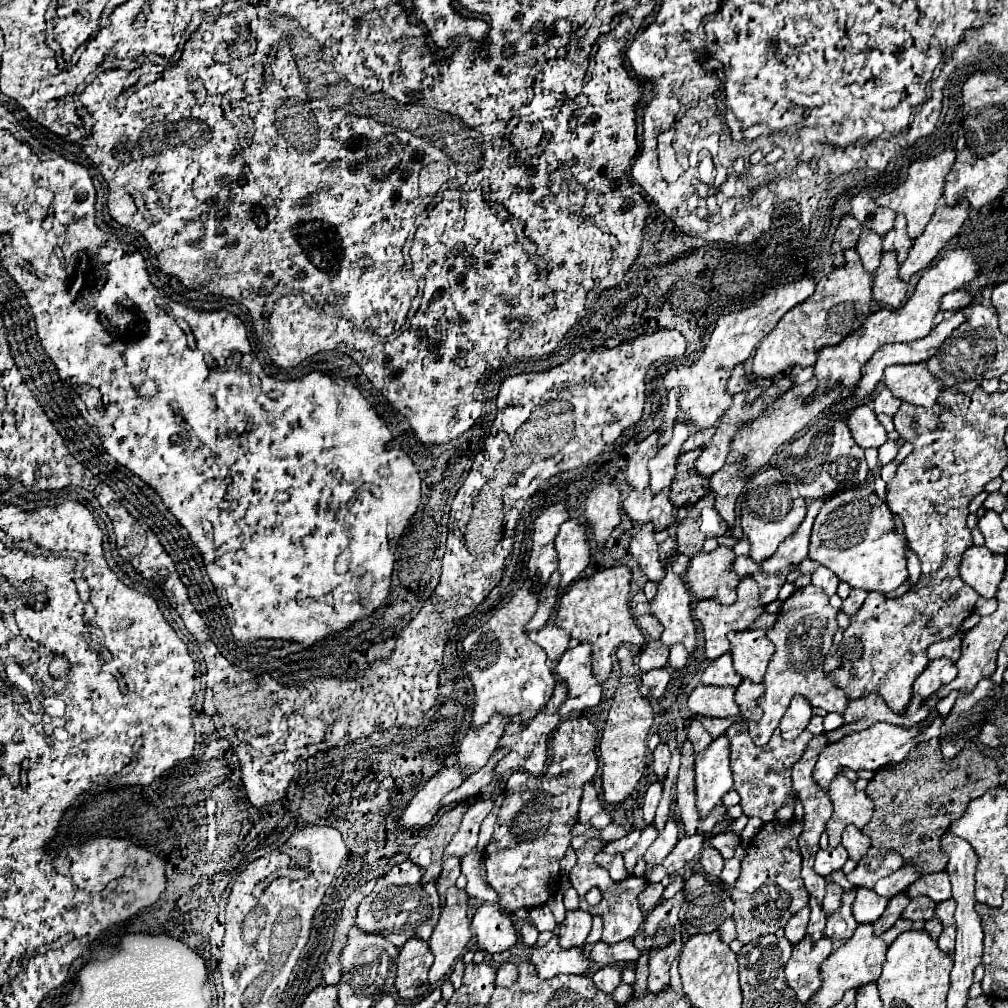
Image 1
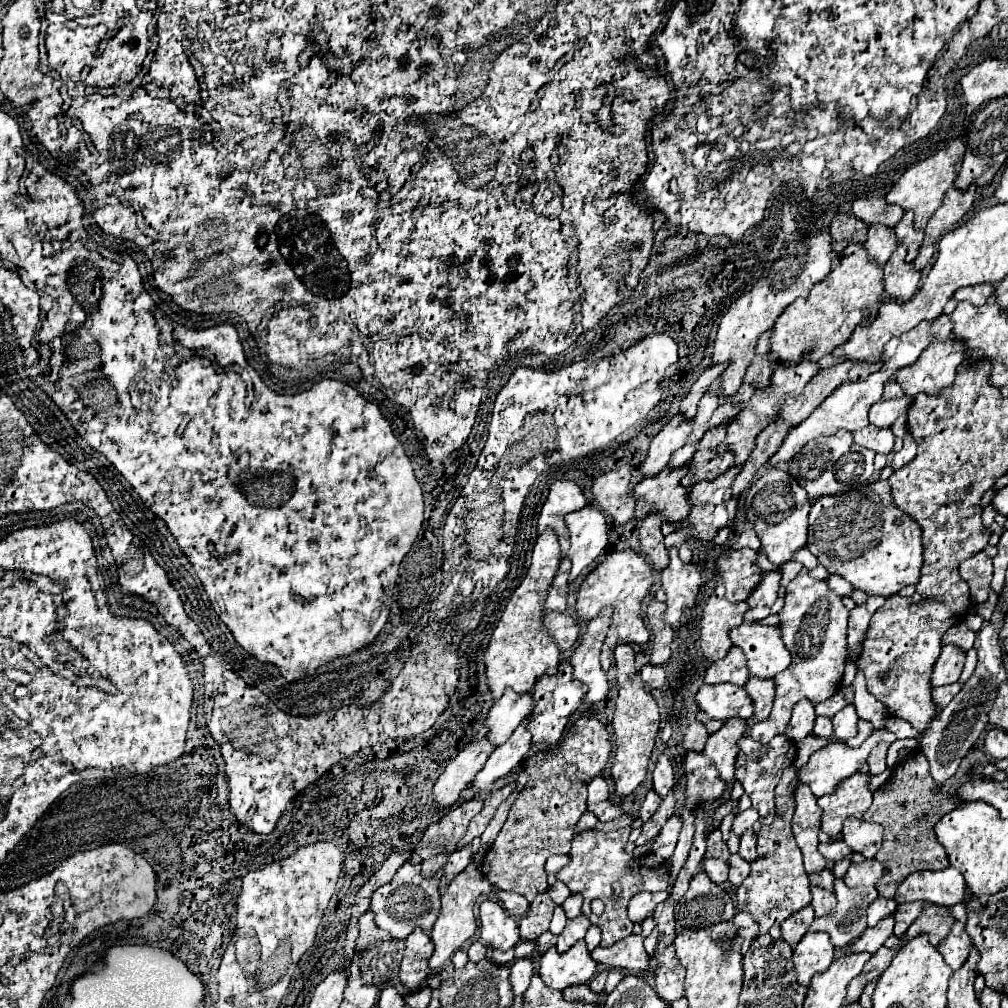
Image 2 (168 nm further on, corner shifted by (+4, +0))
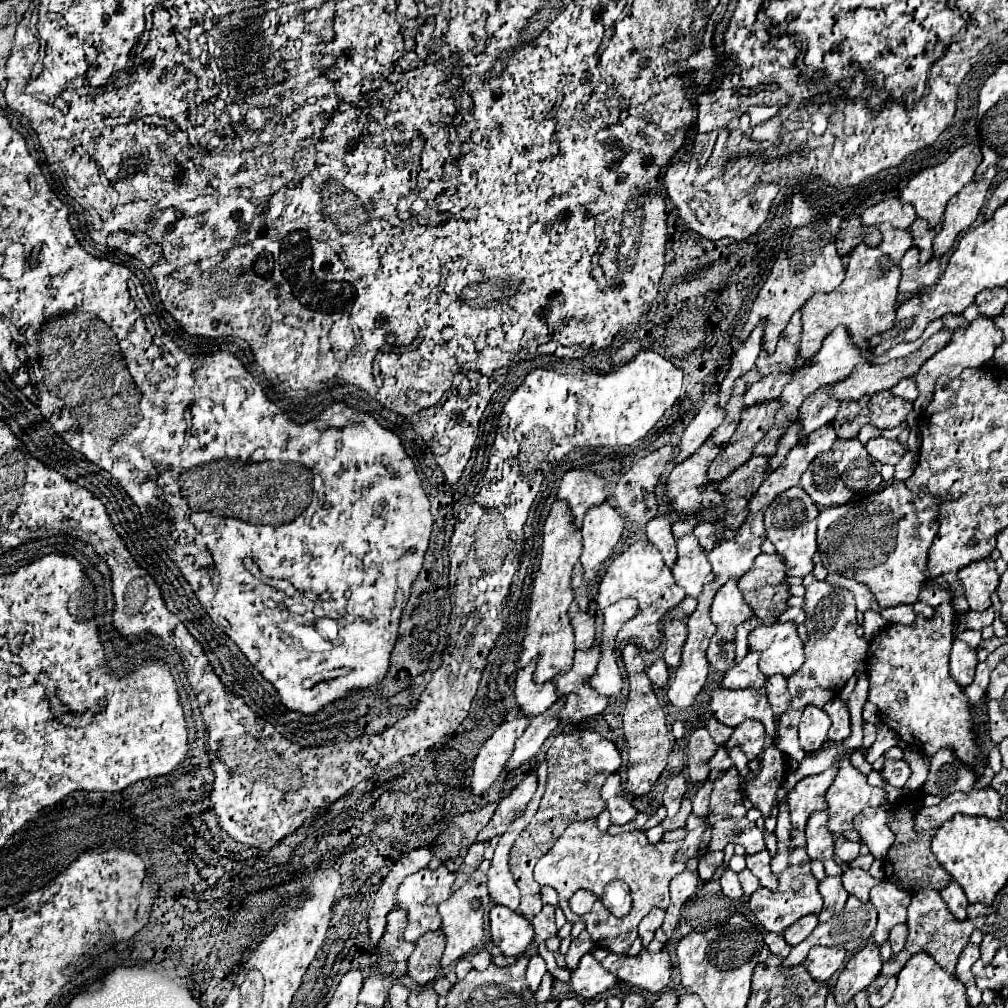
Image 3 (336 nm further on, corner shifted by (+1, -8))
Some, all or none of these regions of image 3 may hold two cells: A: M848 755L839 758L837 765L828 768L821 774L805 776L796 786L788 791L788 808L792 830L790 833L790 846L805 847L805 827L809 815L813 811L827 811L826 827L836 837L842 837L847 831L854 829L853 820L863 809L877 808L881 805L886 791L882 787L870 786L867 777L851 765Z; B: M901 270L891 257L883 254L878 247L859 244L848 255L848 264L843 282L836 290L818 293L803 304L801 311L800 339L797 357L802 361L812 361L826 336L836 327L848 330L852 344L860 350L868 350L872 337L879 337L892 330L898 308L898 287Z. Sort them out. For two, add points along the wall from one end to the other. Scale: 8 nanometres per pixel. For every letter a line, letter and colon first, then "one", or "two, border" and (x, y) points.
A: two, border (837, 765), (836, 773), (825, 793), (826, 810)
B: one

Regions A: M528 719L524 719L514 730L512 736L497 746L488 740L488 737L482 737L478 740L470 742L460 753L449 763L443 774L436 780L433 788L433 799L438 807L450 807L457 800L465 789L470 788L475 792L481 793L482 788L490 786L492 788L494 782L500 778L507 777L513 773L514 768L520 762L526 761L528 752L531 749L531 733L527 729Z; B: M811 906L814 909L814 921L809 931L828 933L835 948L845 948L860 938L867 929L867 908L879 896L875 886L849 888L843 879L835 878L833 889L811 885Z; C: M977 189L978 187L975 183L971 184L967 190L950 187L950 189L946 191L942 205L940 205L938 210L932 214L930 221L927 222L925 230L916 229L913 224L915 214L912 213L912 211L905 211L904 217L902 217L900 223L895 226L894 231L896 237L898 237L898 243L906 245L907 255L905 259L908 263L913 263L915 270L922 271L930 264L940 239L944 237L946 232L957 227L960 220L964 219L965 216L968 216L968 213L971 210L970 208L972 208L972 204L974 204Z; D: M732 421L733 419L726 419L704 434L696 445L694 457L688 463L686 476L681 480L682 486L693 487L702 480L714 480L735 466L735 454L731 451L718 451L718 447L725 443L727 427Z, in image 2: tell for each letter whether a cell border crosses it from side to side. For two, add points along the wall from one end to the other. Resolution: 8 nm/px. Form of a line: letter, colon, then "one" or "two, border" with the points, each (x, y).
A: two, border (497, 746), (487, 757), (469, 787)
B: two, border (833, 888), (836, 897), (834, 907), (824, 916), (815, 917)
C: two, border (925, 230), (919, 247), (913, 263)
D: one

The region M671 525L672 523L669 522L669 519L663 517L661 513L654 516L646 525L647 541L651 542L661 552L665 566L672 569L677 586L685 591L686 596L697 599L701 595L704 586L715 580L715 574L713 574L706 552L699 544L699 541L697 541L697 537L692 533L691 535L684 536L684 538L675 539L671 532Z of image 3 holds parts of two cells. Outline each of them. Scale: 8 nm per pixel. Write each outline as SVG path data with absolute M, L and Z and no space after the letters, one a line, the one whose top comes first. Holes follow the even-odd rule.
M661 513L649 520L646 525L647 541L651 542L665 561L665 566L672 569L677 560L676 539L671 532L672 523Z
M693 533L676 539L676 547L677 560L672 568L675 582L685 591L686 596L697 599L704 586L715 580L712 566Z

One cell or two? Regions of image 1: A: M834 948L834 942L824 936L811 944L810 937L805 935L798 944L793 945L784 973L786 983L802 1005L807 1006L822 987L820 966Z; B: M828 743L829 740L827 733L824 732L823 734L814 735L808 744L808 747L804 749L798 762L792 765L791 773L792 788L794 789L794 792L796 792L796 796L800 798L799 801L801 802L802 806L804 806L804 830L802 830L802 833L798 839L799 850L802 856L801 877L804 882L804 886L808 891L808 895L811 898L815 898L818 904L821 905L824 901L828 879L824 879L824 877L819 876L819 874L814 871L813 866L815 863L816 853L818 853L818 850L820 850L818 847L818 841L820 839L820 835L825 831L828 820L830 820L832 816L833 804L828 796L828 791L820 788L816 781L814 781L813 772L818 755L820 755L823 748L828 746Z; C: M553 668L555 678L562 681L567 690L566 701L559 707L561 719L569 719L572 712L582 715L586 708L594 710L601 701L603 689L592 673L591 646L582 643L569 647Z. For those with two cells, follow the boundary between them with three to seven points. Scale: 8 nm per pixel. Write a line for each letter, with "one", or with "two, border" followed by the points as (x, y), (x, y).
A: one
B: one
C: one

